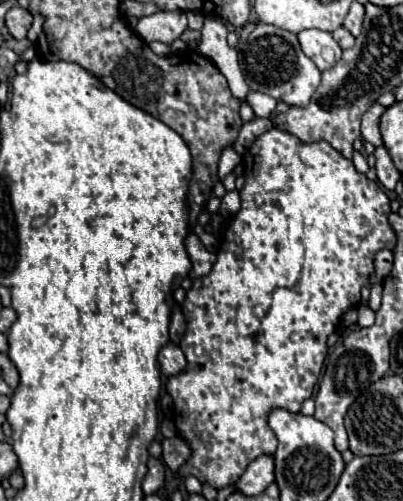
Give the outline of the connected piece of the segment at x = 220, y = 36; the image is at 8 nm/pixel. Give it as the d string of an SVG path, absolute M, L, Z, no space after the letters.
M206 17L204 19L204 27L202 27L202 39L200 39L200 47L198 51L202 55L206 55L210 61L214 61L214 65L224 73L224 77L228 79L230 91L242 101L242 109L240 109L240 117L242 121L252 121L254 119L254 111L252 107L246 103L246 95L250 93L250 87L246 85L240 65L238 65L238 53L236 49L232 49L226 43L226 35L228 29L224 23L220 23L218 19Z

